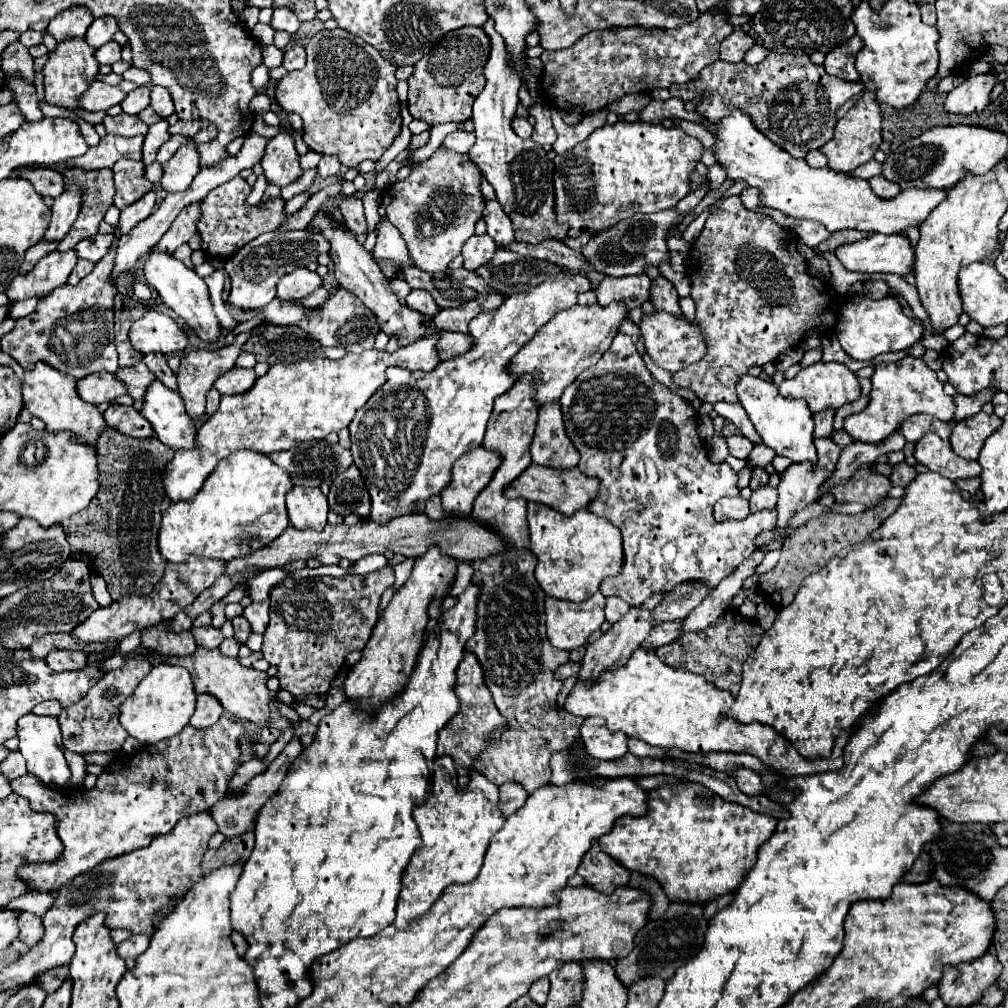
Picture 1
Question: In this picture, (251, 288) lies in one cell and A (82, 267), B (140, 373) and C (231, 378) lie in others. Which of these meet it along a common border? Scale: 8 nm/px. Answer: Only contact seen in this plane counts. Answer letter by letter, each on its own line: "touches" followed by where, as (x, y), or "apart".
A: apart
B: apart
C: apart

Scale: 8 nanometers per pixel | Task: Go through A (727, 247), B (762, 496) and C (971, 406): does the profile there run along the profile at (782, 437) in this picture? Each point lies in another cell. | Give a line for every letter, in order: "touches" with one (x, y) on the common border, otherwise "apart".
A: touches (735, 387)
B: apart
C: apart

